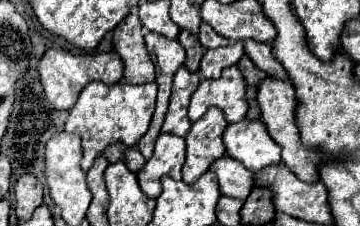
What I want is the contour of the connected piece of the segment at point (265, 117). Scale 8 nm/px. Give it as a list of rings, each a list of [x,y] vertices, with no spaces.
[[[265,78],[259,82],[257,86],[257,102],[259,102],[259,108],[261,108],[261,120],[265,122],[271,138],[281,146],[281,158],[283,158],[283,164],[287,168],[293,170],[293,174],[303,180],[303,182],[315,182],[319,180],[319,174],[317,174],[317,166],[319,162],[323,160],[323,156],[313,150],[313,148],[307,148],[303,146],[301,138],[299,138],[299,130],[295,126],[295,106],[297,106],[297,100],[295,100],[295,92],[293,92],[293,86],[285,80],[275,80],[275,78]]]

